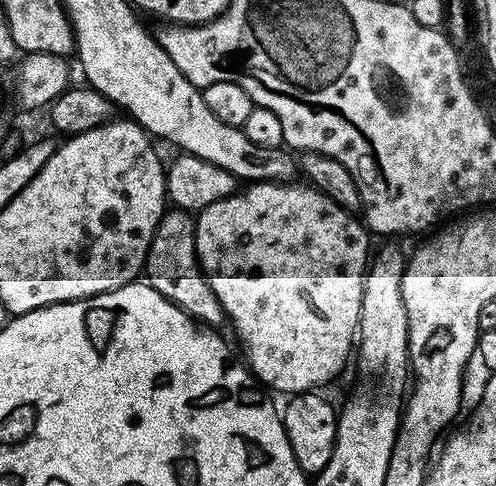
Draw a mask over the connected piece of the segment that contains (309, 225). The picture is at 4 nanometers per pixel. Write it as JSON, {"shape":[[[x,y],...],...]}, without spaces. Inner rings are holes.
{"shape":[[[253,182],[246,188],[231,194],[227,198],[209,204],[204,210],[198,211],[195,218],[195,239],[197,240],[197,256],[199,265],[203,267],[203,274],[207,278],[209,288],[221,300],[221,308],[227,313],[229,326],[235,329],[239,342],[243,345],[242,357],[252,374],[268,391],[276,390],[282,396],[294,396],[318,391],[319,386],[331,382],[343,370],[347,357],[352,357],[353,347],[359,333],[359,317],[363,303],[363,279],[369,266],[367,258],[368,231],[364,223],[355,219],[356,215],[350,210],[341,208],[331,198],[324,196],[320,190],[310,185],[295,186],[291,182]]]}

